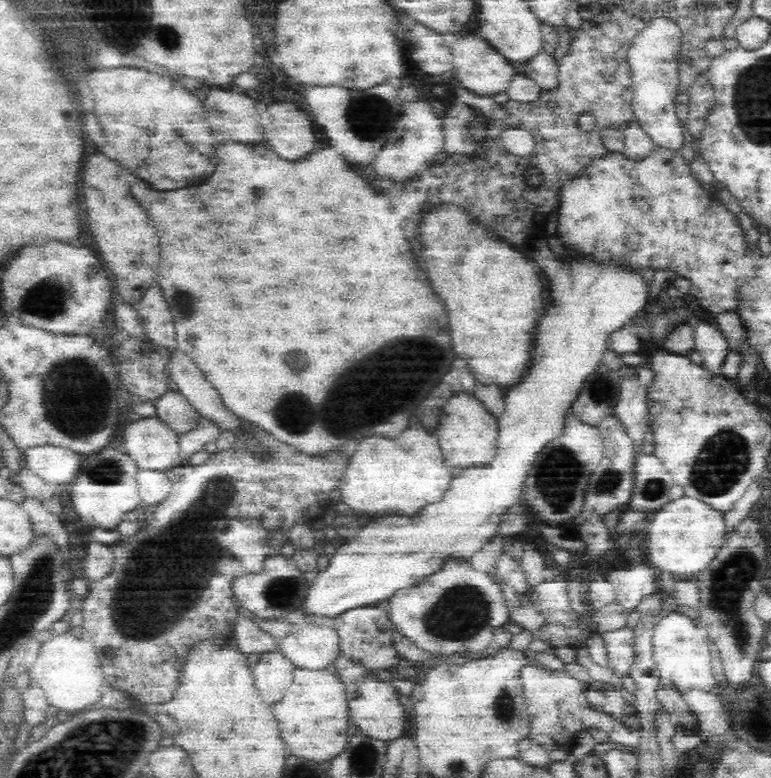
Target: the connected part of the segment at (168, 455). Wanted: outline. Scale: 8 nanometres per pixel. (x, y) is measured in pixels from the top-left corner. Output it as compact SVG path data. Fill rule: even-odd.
M156 416L128 424L123 440L126 455L137 468L165 472L182 464L179 438Z

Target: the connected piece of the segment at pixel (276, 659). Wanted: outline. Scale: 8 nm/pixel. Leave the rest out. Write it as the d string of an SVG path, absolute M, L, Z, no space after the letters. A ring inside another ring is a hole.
M280 650L260 653L256 664L249 667L255 686L268 704L278 702L292 685L295 664Z

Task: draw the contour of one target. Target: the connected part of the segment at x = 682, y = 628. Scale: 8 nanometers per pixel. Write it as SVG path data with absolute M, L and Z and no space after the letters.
M662 612L661 618L653 630L652 658L661 676L659 678L661 686L666 686L667 688L674 686L674 688L679 691L688 689L710 691L710 689L716 686L716 672L714 672L714 668L712 668L712 656L710 656L708 646L706 646L706 642L704 642L704 634L698 632L696 622L694 622L692 618L688 618L686 614L680 614L680 612L668 612L668 614L664 614Z

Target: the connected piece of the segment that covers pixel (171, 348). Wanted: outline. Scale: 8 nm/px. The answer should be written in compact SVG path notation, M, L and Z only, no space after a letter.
M158 286L150 288L133 307L141 318L145 337L158 348L165 348L170 353L179 350L176 342L174 316L166 304Z

